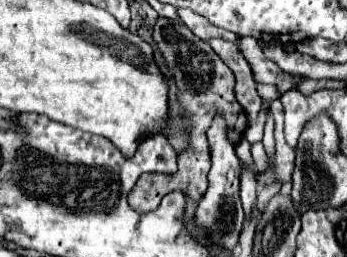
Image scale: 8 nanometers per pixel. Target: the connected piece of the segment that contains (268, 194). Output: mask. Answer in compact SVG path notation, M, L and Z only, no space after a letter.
M275 180L273 184L264 187L257 195L257 208L261 214L264 207L268 204L269 200L276 195L281 189L281 182Z

